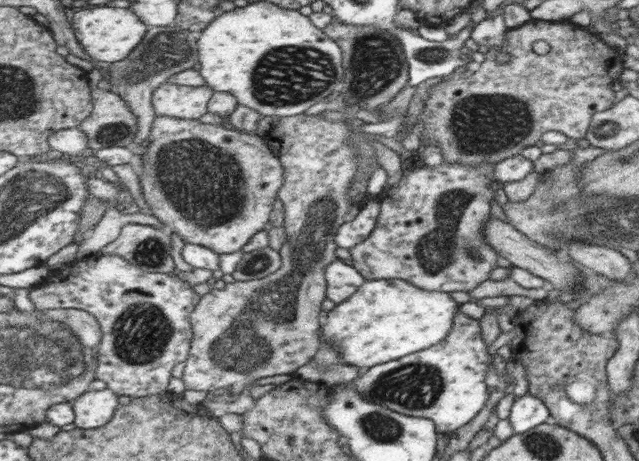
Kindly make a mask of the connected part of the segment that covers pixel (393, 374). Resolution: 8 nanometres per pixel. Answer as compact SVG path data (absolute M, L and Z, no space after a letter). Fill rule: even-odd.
M461 312L461 317L457 317L457 329L453 329L453 337L449 337L449 341L441 340L441 345L435 344L423 353L413 353L413 357L401 357L385 365L368 367L359 377L343 382L341 386L351 386L361 398L391 411L430 419L437 433L449 435L469 423L483 408L487 400L483 383L487 359L491 363L491 357L487 357L487 349L479 337L477 320L469 319ZM407 365L413 365L413 371L399 371Z

